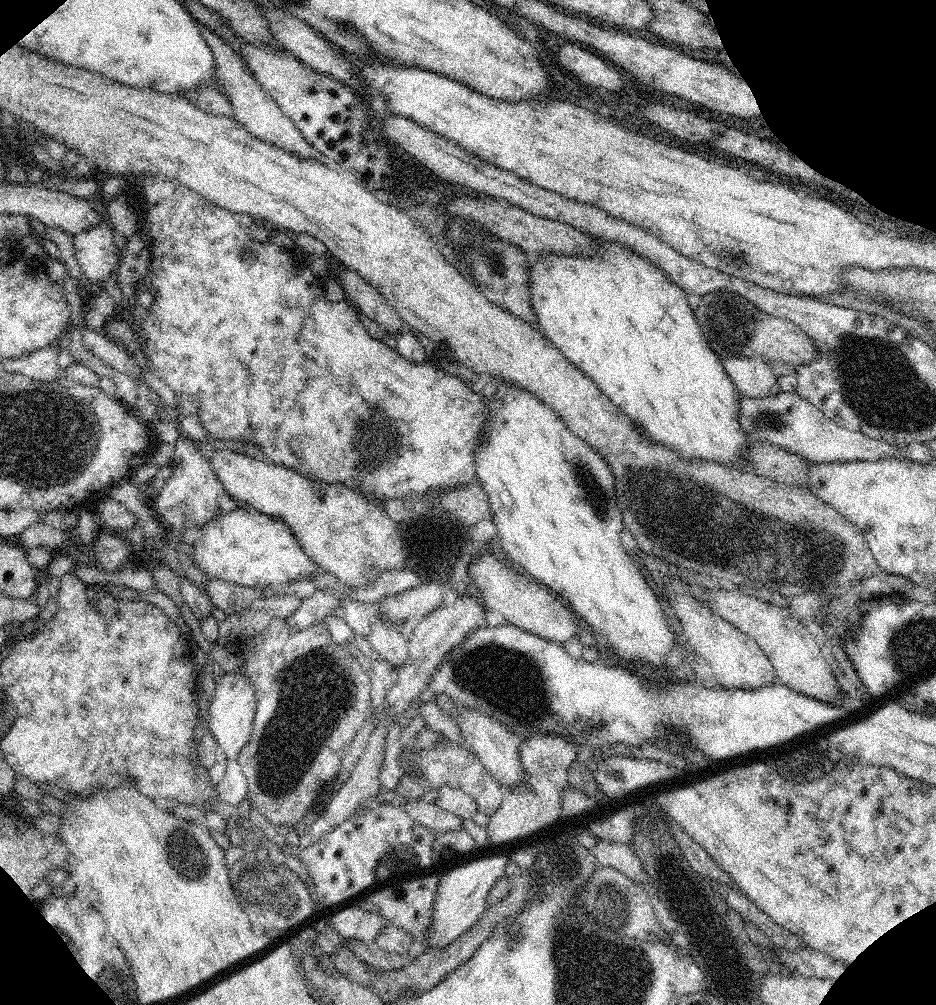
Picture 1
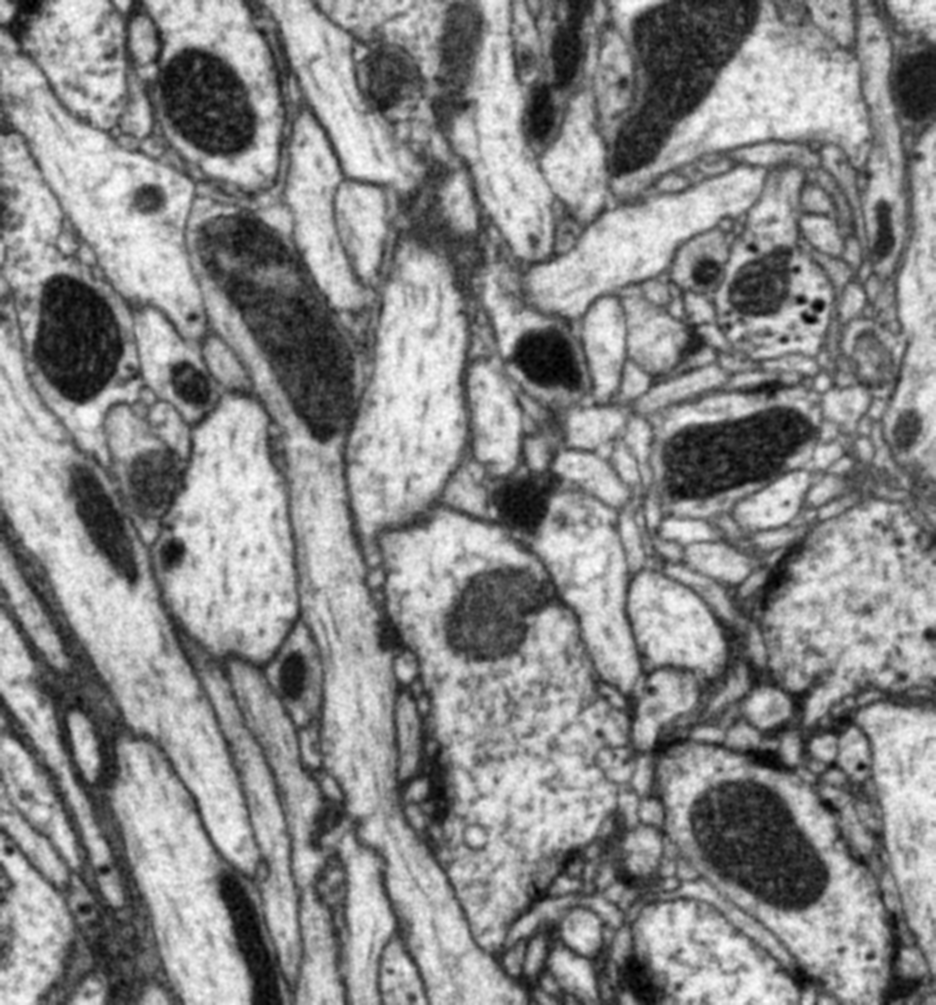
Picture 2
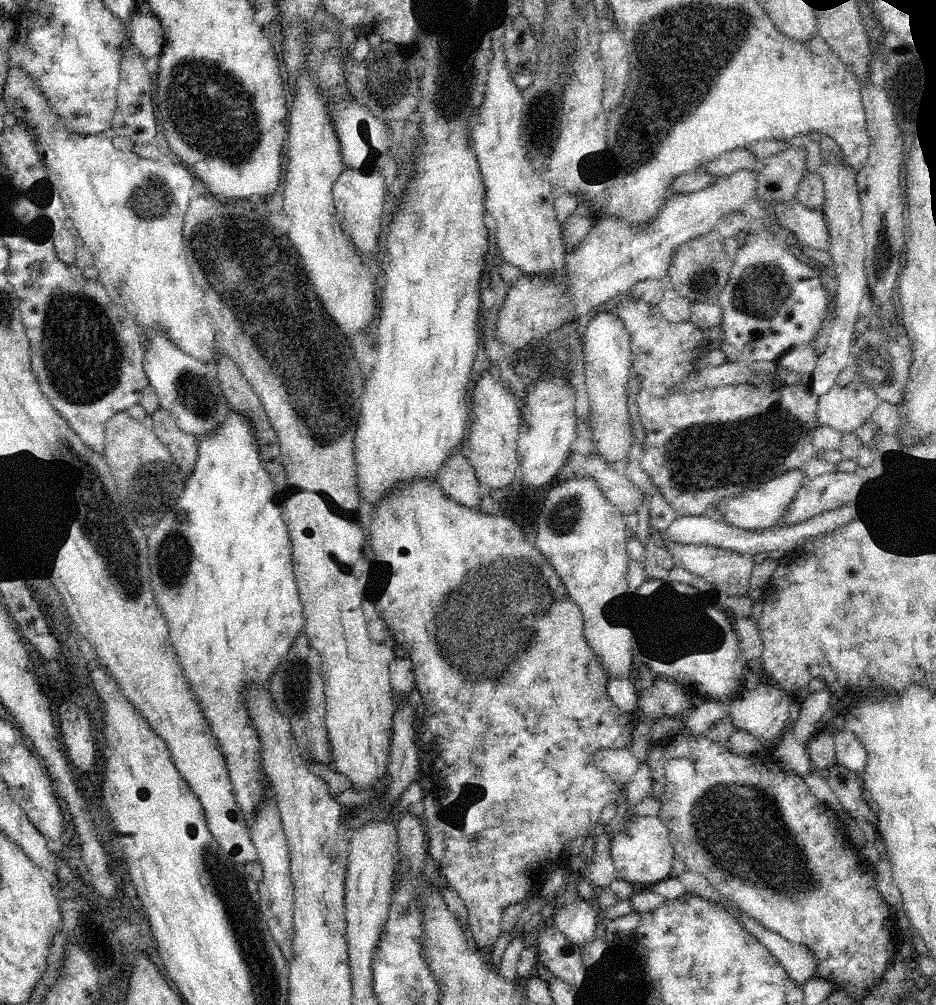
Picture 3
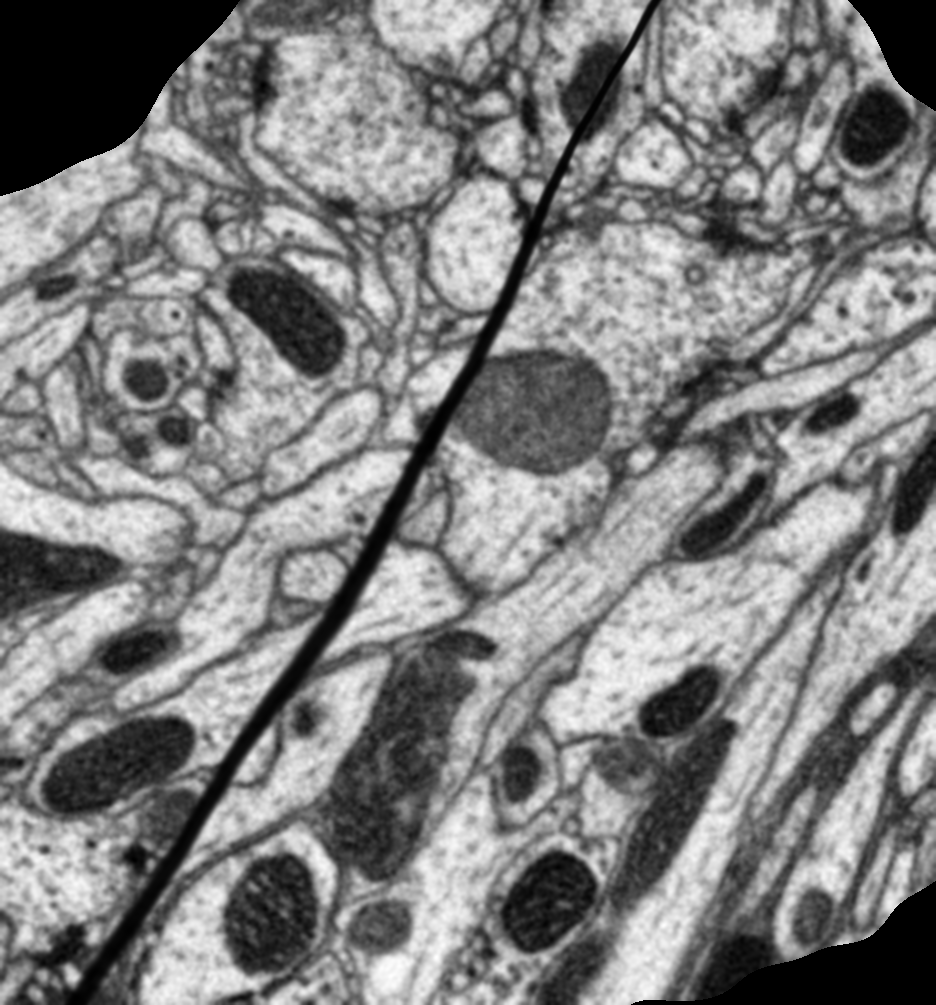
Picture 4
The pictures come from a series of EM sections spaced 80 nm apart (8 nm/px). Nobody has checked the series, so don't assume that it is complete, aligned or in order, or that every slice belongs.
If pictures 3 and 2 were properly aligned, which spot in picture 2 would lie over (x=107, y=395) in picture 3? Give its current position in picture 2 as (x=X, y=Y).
(x=107, y=395)

